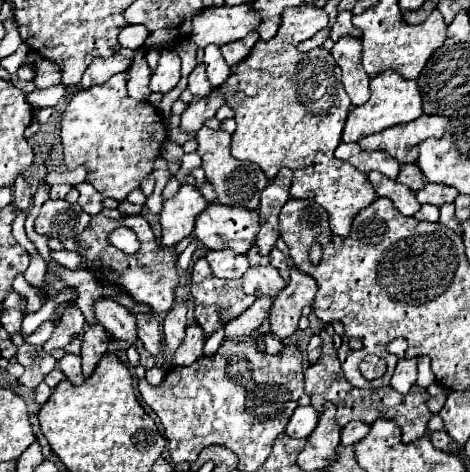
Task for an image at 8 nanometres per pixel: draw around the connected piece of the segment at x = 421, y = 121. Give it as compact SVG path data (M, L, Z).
M421 115L413 123L403 123L401 127L389 127L389 131L367 135L359 141L359 147L365 151L385 151L399 163L415 163L417 145L429 137L441 137L445 127L447 117Z

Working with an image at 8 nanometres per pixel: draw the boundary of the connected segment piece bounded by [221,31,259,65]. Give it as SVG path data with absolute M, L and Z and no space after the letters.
M251 31L245 39L239 39L237 43L229 43L229 45L221 47L221 53L223 53L225 61L227 61L229 65L235 65L235 63L243 61L243 59L249 55L249 51L251 51L251 47L255 45L257 39L259 39L259 35L257 35L255 31Z

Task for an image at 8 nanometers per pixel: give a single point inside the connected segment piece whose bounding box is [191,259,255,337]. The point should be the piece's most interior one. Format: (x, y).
(217, 301)

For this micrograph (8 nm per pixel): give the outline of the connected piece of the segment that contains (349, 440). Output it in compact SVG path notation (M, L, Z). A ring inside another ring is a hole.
M351 421L351 423L347 423L345 429L341 429L341 443L343 445L355 445L367 433L369 433L369 425L365 425L361 421Z

